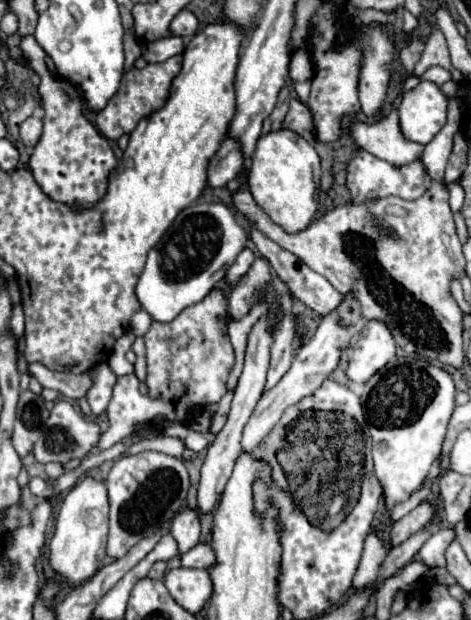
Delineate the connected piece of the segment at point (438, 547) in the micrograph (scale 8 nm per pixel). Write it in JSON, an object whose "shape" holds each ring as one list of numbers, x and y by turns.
{"shape":[[446,528,446,530,438,530,436,534,432,534,426,544,420,548,418,552,418,558,430,566,430,568,436,568,436,566,444,566,446,560,444,560,444,552,448,548,448,544,454,540,454,530,452,528]]}

